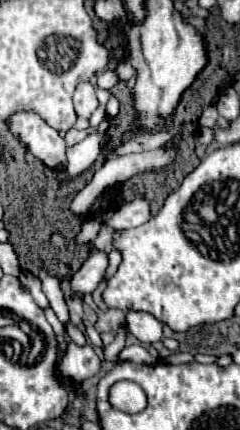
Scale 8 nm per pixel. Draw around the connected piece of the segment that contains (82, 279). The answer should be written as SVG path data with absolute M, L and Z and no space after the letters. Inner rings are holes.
M97 251L91 253L91 257L81 265L81 269L73 275L71 279L71 287L75 291L83 293L93 293L97 289L97 285L101 283L101 279L105 277L105 271L109 267L109 255L105 251Z

